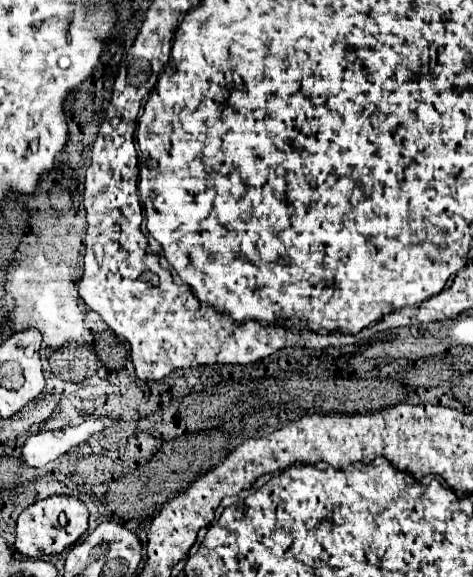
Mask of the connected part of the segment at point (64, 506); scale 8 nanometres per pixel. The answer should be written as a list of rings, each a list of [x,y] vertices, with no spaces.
[[[50,496],[30,504],[16,526],[16,550],[30,558],[60,554],[70,548],[88,530],[88,510],[82,500],[74,496]]]

